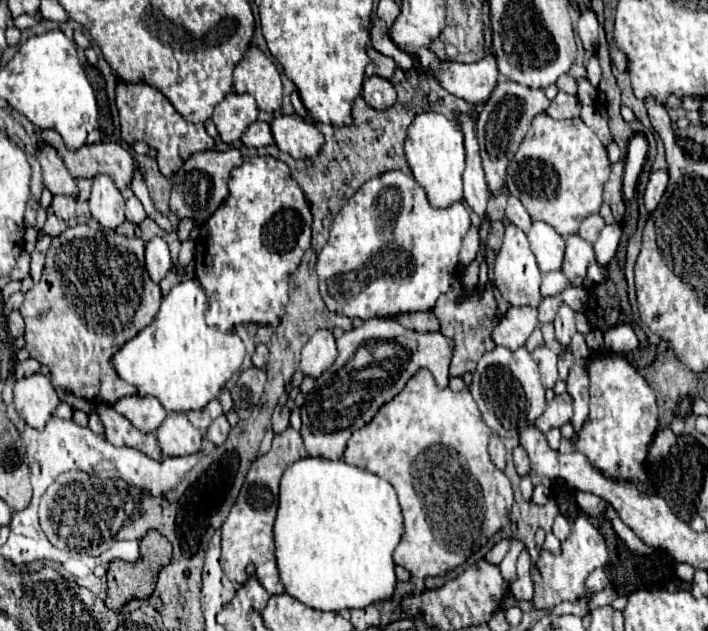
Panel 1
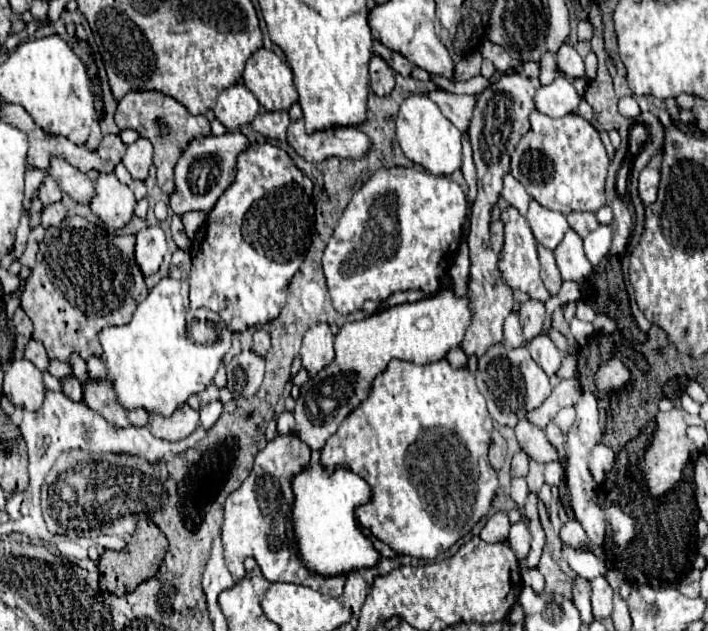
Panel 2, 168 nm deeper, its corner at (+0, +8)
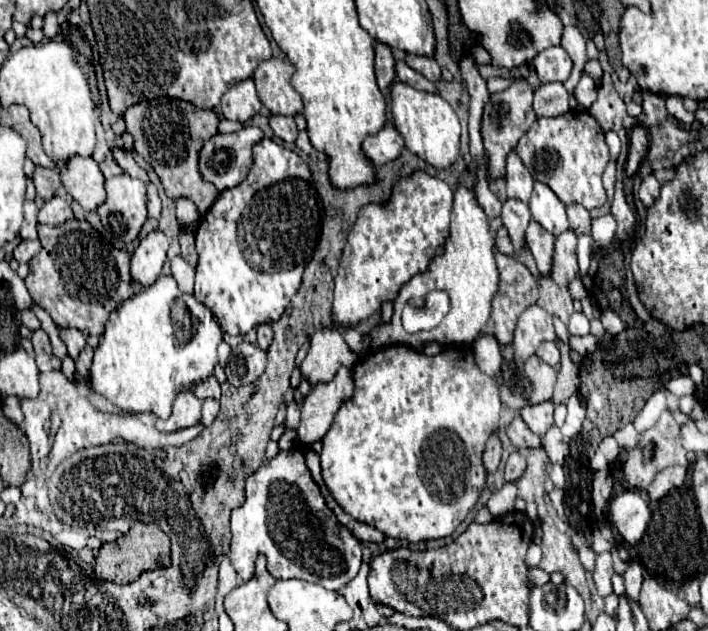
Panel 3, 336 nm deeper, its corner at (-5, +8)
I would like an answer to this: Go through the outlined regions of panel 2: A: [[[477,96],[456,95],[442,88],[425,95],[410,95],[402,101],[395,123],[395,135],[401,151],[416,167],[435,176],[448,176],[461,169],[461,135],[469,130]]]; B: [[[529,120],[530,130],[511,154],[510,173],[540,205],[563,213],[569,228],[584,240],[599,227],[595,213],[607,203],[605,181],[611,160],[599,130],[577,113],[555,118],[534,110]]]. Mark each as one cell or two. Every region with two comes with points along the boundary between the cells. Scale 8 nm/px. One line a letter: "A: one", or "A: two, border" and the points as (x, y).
A: two, border (427, 94), (441, 112), (462, 132)
B: two, border (594, 214), (591, 211), (571, 210), (564, 215)

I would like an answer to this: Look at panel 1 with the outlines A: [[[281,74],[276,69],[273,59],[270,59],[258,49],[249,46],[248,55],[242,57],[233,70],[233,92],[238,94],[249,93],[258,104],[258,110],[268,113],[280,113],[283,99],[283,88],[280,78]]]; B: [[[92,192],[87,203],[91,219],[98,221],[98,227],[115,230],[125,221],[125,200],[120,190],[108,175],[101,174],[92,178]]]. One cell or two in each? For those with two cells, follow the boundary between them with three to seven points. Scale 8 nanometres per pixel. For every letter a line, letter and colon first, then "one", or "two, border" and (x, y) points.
A: one
B: one

